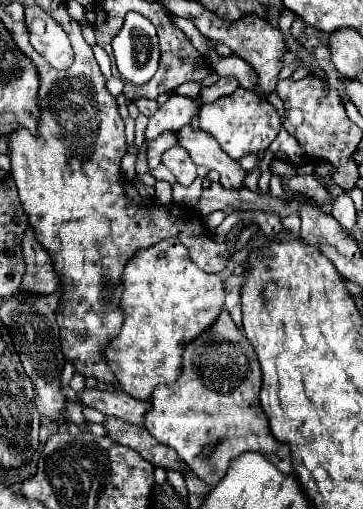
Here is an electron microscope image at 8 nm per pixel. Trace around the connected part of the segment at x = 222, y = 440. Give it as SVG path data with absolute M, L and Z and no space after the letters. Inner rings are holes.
M223 311L219 321L211 327L211 331L201 335L193 343L185 345L183 375L177 379L177 383L169 387L159 385L153 391L153 399L151 399L153 409L147 413L145 427L159 443L175 449L177 455L187 463L187 467L209 487L215 487L229 469L229 461L219 461L221 455L225 453L225 459L229 459L233 447L237 447L239 443L241 443L241 453L247 453L247 451L263 453L281 473L295 475L289 445L277 441L273 433L269 431L267 415L259 403L259 389L261 389L261 367L255 357L255 351L251 343L247 341L247 337L235 327L229 313ZM207 447L213 447L213 453L205 455L203 451Z

